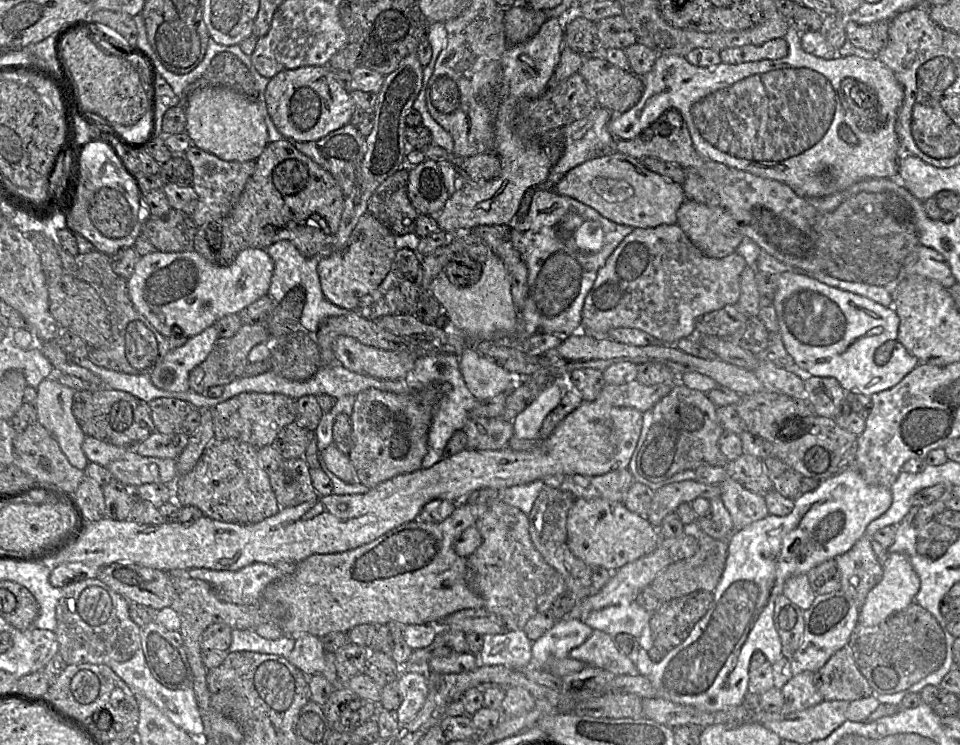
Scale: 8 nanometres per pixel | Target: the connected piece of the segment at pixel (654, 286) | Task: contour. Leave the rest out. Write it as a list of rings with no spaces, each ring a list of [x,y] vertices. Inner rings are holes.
[[[677,224],[634,228],[598,269],[584,301],[580,331],[592,337],[607,337],[614,328],[636,328],[663,344],[674,345],[682,338],[695,335],[695,324],[700,316],[738,302],[740,277],[747,266],[736,252],[723,258],[705,256]]]

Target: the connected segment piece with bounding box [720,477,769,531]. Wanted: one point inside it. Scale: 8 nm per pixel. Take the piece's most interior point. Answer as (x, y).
(745, 507)

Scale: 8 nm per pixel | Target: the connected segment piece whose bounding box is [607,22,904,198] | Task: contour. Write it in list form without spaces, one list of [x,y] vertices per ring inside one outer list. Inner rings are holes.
[[[791,22],[786,35],[783,38],[787,41],[789,51],[787,56],[776,60],[765,59],[741,64],[727,64],[721,62],[717,66],[699,67],[689,63],[684,56],[658,56],[651,71],[642,76],[644,91],[640,100],[632,108],[623,113],[613,113],[607,125],[609,133],[615,139],[632,140],[639,136],[666,111],[676,110],[685,121],[692,144],[700,155],[738,170],[746,171],[763,178],[777,180],[788,185],[797,195],[804,198],[821,198],[841,192],[866,178],[898,179],[902,147],[896,133],[895,125],[903,102],[904,92],[892,70],[883,64],[876,56],[874,58],[864,58],[851,55],[827,60],[807,53],[802,48],[799,31]],[[862,91],[864,92],[864,102],[861,102],[860,106],[858,106],[858,96],[860,96],[860,92]],[[841,124],[846,124],[851,128],[858,138],[857,144],[850,145],[839,136],[838,130]]]

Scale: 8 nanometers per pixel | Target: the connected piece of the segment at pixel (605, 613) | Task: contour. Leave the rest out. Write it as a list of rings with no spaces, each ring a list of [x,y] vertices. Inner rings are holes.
[[[625,600],[616,605],[591,611],[586,617],[583,617],[583,621],[593,630],[601,630],[609,634],[612,638],[619,633],[631,634],[638,640],[639,646],[649,651],[653,647],[649,627],[651,614],[639,606],[635,600]]]

